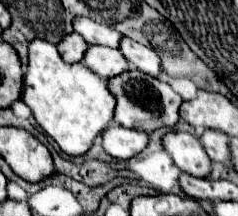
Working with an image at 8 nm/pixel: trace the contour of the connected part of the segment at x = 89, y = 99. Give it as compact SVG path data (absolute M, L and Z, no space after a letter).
M35 39L29 45L29 67L23 81L23 101L31 107L35 121L49 133L63 153L85 155L95 137L99 137L113 121L115 97L107 89L107 79L99 77L83 63L65 63L55 45Z

